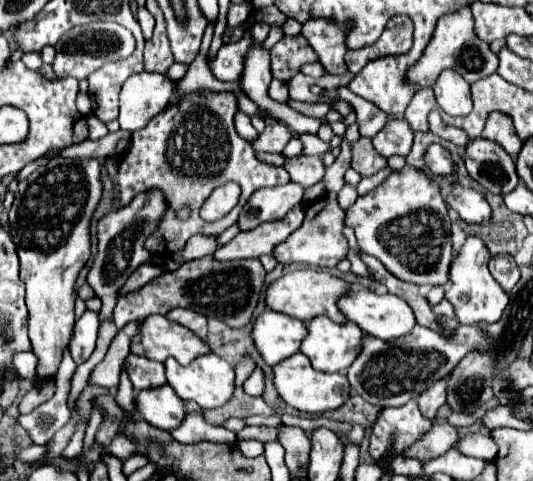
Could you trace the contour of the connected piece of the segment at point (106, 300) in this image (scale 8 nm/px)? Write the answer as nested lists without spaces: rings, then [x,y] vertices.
[[[151,188],[149,192],[137,194],[125,208],[117,208],[115,212],[99,220],[97,224],[99,246],[97,246],[95,262],[87,274],[87,284],[103,300],[103,308],[99,312],[101,322],[109,320],[113,314],[117,302],[117,290],[127,282],[127,278],[133,274],[135,268],[149,262],[151,254],[145,250],[145,240],[157,230],[161,216],[165,216],[165,208],[169,208],[165,204],[165,194],[159,188]]]

